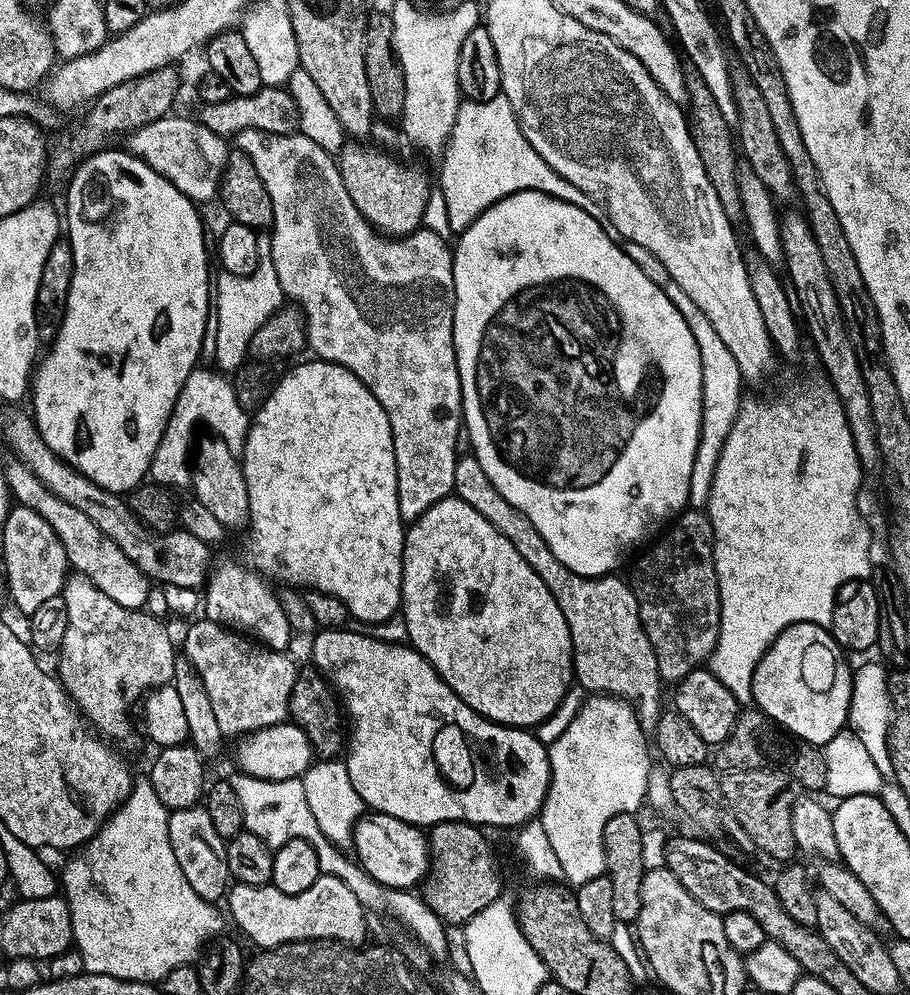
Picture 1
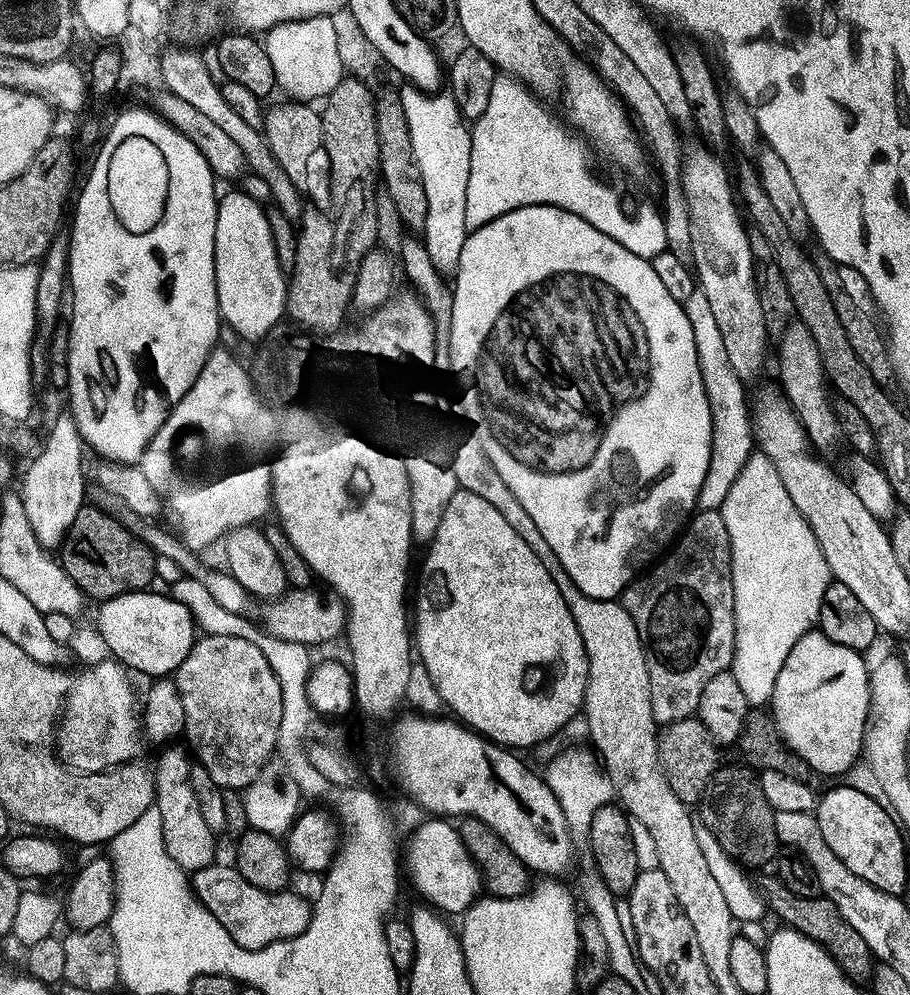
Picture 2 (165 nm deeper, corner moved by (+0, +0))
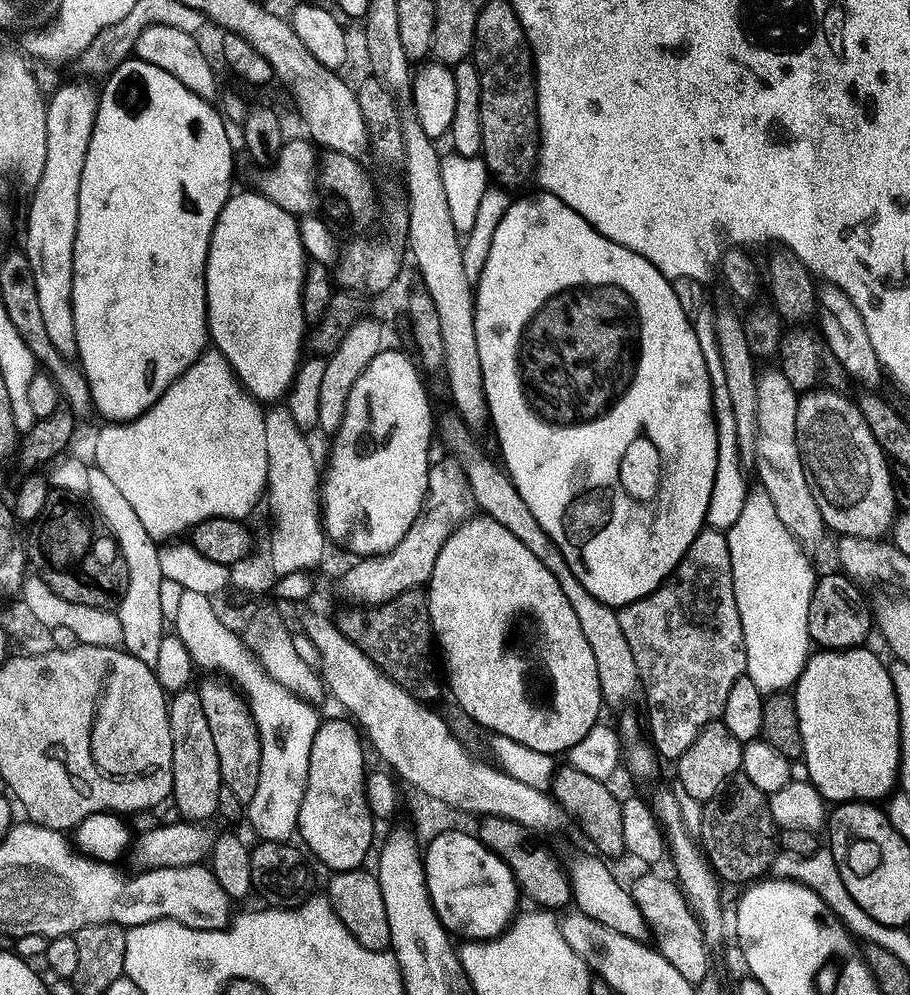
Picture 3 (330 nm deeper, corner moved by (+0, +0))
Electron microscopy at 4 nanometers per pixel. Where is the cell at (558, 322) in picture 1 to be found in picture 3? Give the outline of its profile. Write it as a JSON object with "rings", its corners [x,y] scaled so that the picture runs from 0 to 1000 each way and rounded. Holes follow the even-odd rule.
{"rings":[[[597,191],[590,192],[590,194],[590,197],[576,197],[573,201],[565,202],[551,215],[549,222],[546,223],[545,230],[541,233],[541,239],[535,242],[537,254],[534,256],[533,266],[529,268],[529,275],[521,284],[521,301],[523,304],[521,336],[525,344],[525,364],[530,364],[530,384],[534,392],[536,416],[538,426],[545,429],[545,442],[549,445],[551,456],[554,457],[552,466],[558,475],[558,481],[562,482],[563,489],[569,492],[574,505],[578,505],[578,509],[582,509],[582,517],[587,517],[587,521],[591,521],[591,529],[596,529],[596,533],[600,533],[603,541],[611,546],[621,565],[626,569],[626,573],[631,573],[635,585],[653,601],[680,613],[687,607],[691,607],[693,603],[700,603],[718,595],[743,572],[745,565],[754,557],[758,545],[763,545],[763,541],[768,537],[770,531],[775,530],[776,509],[780,505],[780,492],[785,492],[785,476],[789,468],[789,436],[787,435],[787,419],[782,417],[782,385],[776,372],[776,360],[773,359],[771,351],[767,348],[762,323],[752,315],[749,308],[745,308],[745,295],[741,295],[738,282],[729,277],[710,259],[705,259],[705,255],[666,239],[659,233],[655,233],[653,227],[648,227],[648,223],[644,223],[644,219],[640,219],[640,215],[626,211],[626,207],[622,207],[622,203],[618,203],[609,195]]]}

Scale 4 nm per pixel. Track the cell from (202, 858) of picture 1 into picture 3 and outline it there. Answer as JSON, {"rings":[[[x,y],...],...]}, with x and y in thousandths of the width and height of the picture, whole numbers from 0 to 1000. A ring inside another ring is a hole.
{"rings":[[[215,693],[188,696],[185,705],[187,746],[189,747],[189,798],[197,819],[212,826],[229,826],[238,819],[241,794],[244,789],[240,758],[236,757],[234,739],[226,726],[225,715]]]}

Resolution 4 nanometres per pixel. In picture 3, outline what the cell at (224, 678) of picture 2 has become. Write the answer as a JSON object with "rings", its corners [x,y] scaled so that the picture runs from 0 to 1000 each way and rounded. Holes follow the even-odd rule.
{"rings":[[[237,681],[219,688],[220,705],[234,739],[236,757],[240,758],[243,787],[257,796],[266,809],[278,804],[287,778],[287,748],[281,727],[267,698],[252,686]]]}

